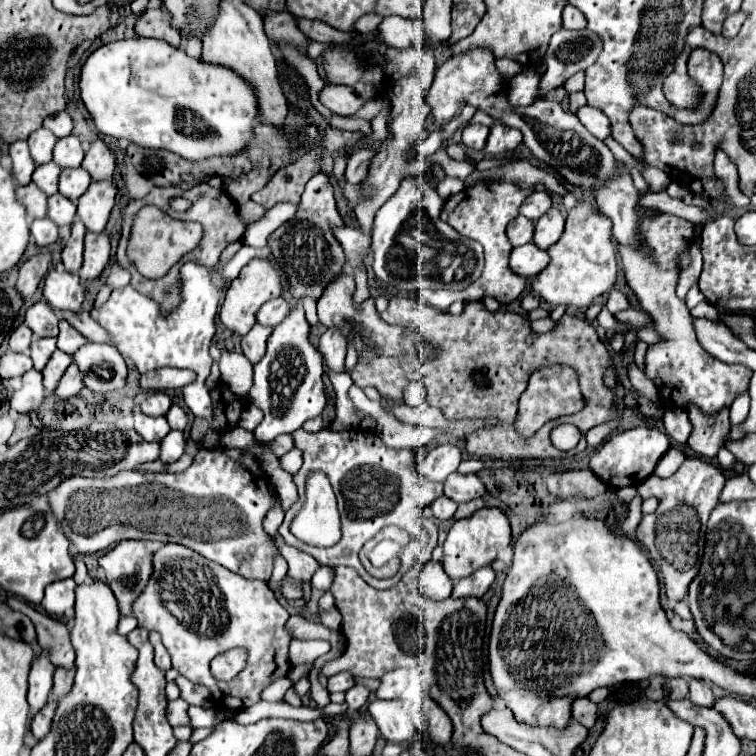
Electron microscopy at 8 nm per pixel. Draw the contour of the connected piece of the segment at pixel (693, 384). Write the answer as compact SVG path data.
M664 211L640 215L638 221L640 247L618 245L618 253L622 255L624 275L630 289L640 299L642 309L652 317L652 327L664 337L664 343L650 345L646 353L646 375L656 383L666 403L684 409L688 403L696 403L702 411L716 413L722 407L732 405L736 393L748 389L752 371L742 365L726 365L704 351L694 333L692 315L686 303L676 295L680 279L680 253L688 249L694 239L694 225L684 217Z

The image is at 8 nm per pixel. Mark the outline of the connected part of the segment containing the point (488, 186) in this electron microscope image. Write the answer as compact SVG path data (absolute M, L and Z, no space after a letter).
M486 179L480 181L472 187L464 187L460 193L450 195L444 203L444 209L440 213L440 219L444 223L448 223L450 227L454 227L460 235L476 239L478 243L482 243L482 247L486 249L486 265L484 271L480 275L478 281L474 281L470 287L466 287L466 291L432 291L432 289L420 289L418 295L424 303L446 311L454 301L480 301L484 297L494 297L498 299L502 305L504 303L512 303L516 301L524 291L526 291L526 279L522 275L516 275L508 261L510 261L510 251L512 245L506 237L506 225L518 217L518 207L522 205L522 201L534 193L532 189L522 189L520 185L512 183L512 181L496 181L496 179Z

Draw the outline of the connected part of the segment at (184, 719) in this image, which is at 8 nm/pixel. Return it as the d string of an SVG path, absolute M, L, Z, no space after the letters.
M184 699L170 701L166 713L168 713L168 723L170 723L172 727L180 727L180 725L192 727L192 725L190 725L190 717L188 717L188 703L186 703Z

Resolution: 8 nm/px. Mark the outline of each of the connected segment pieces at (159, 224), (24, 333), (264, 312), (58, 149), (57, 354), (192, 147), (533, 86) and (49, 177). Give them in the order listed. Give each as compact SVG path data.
M144 207L132 227L130 243L128 243L128 257L136 263L138 271L144 277L160 279L168 273L168 269L188 251L192 251L198 245L198 239L202 237L202 225L190 223L190 221L176 221L170 215L158 211L156 207Z
M22 323L20 327L16 327L10 335L10 349L16 351L16 353L28 353L28 347L30 347L30 341L32 341L32 331L26 323Z
M278 297L278 299L272 299L272 301L268 301L268 303L262 305L262 309L256 315L256 321L262 323L262 325L268 325L268 327L276 327L278 323L282 323L282 319L290 311L292 311L290 301L284 299L284 297Z
M68 135L62 137L56 147L54 147L54 161L66 169L66 167L80 167L84 159L84 151L82 151L82 143L76 135Z
M54 351L54 355L50 357L48 365L42 371L42 375L44 375L44 389L48 393L54 393L54 389L58 387L58 381L62 379L62 375L68 369L70 363L72 363L72 357L70 355L66 355L62 351Z
M124 39L124 41L114 41L114 43L106 43L102 47L98 47L84 63L82 67L82 73L80 73L80 97L86 105L86 109L90 111L94 123L96 123L96 129L104 135L110 135L110 137L116 137L116 139L128 139L132 141L134 145L140 145L140 147L146 147L146 149L164 149L164 151L172 151L188 161L202 161L202 159L210 159L210 157L226 157L226 155L238 155L242 153L248 143L254 139L254 123L258 121L258 97L256 97L256 91L254 87L244 79L240 77L236 71L232 69L226 69L222 65L212 65L212 63L206 63L202 59L194 59L194 57L188 57L186 53L182 53L180 49L172 47L170 43L162 41L162 39Z
M534 69L522 71L516 77L512 77L512 91L510 91L510 103L514 105L530 105L536 101L536 97L540 95L538 85L540 85L542 75Z
M50 161L50 163L44 163L44 165L38 165L34 175L32 175L32 181L46 193L46 195L54 195L58 191L58 177L60 177L60 167Z

